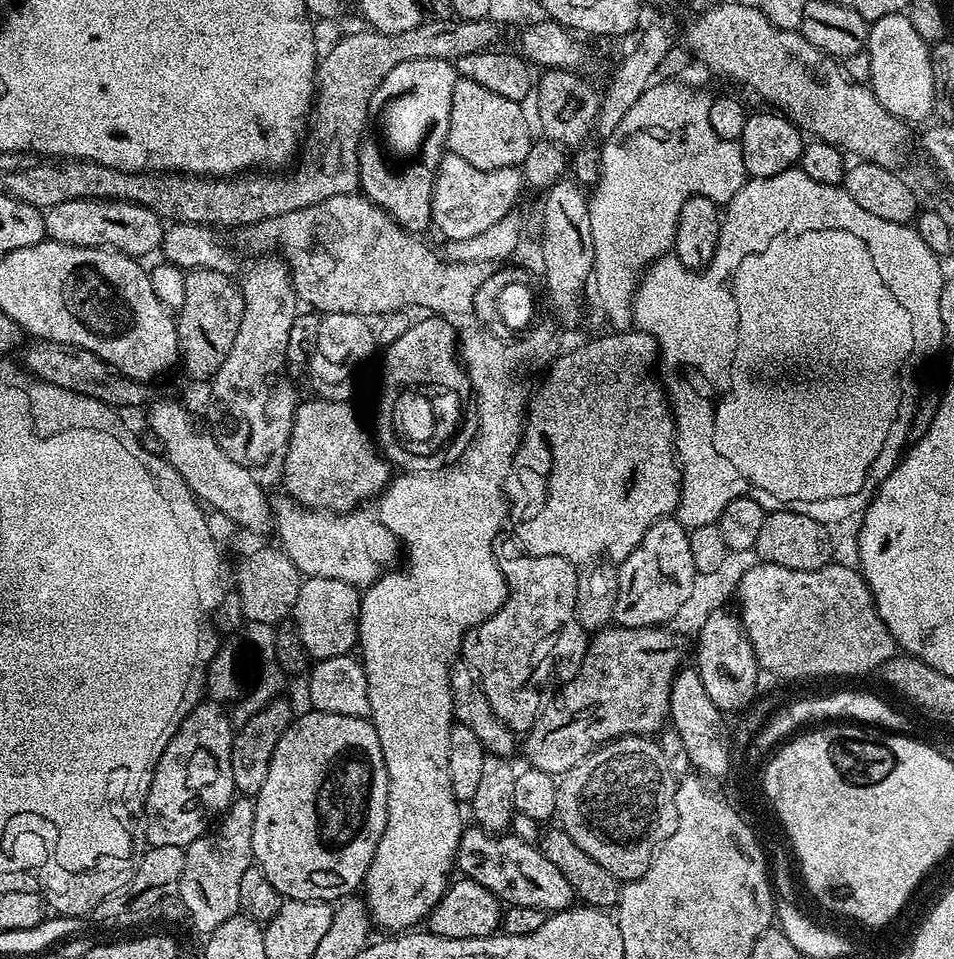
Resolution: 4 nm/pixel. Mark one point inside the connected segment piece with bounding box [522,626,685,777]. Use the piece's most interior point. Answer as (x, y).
(623, 688)

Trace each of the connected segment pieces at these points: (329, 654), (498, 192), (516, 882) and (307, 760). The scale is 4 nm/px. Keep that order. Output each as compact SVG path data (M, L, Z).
M307 577L301 583L296 607L290 616L295 623L298 639L313 661L346 656L357 647L361 599L359 587L335 578Z
M445 153L440 159L432 191L433 227L437 227L454 244L466 238L478 237L506 219L507 214L515 209L521 190L524 190L524 181L517 167L478 170L461 155Z
M479 826L465 827L456 851L456 868L464 871L461 873L467 879L486 886L508 906L537 908L539 912L551 914L566 911L578 900L562 870L558 870L536 844L527 844L511 834L493 834Z
M308 710L305 716L297 715L291 726L282 734L274 754L270 758L270 774L266 774L266 782L262 782L262 790L255 796L254 803L254 838L252 839L252 859L255 867L270 878L274 890L278 890L281 897L290 900L322 900L336 902L341 898L348 898L352 892L364 883L364 876L368 872L370 862L374 858L374 850L382 838L382 830L388 821L386 806L388 805L388 771L382 754L382 742L378 742L378 734L371 719L350 718L342 714L317 712Z

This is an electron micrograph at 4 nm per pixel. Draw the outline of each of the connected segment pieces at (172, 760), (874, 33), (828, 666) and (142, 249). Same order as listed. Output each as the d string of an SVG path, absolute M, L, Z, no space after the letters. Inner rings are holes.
M202 702L185 720L180 721L180 729L173 734L171 742L164 745L164 752L156 761L156 769L144 803L142 832L143 835L148 835L149 845L187 848L190 842L209 831L217 817L232 803L236 792L234 774L230 766L233 735L234 724L229 713L223 712L216 704Z
M904 12L886 14L886 18L871 21L866 45L868 74L872 93L882 102L891 116L913 122L933 115L936 106L934 74L930 66L930 44L910 26L910 18Z
M757 562L752 569L746 570L740 584L736 587L734 596L736 600L740 599L740 608L738 607L740 624L744 627L744 633L748 635L748 641L754 650L757 662L767 675L769 672L770 675L781 676L784 680L812 680L815 676L860 676L863 672L874 671L875 668L876 671L883 669L884 664L897 655L897 642L876 612L872 602L872 592L868 589L864 577L855 567L847 568L844 564L833 562L818 570L790 570L786 566L774 566L773 564Z
M75 200L59 203L44 212L45 235L63 245L109 248L133 258L145 258L161 247L165 236L163 221L156 212L124 200Z

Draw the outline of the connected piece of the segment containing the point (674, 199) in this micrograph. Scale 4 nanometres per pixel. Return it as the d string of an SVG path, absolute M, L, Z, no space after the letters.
M675 79L659 83L653 83L641 94L617 129L603 141L604 149L601 147L598 152L600 179L591 189L588 202L590 222L586 225L586 235L592 239L594 250L594 286L598 288L604 316L617 332L633 327L632 298L638 281L654 261L673 251L680 211L686 201L691 196L705 196L715 204L726 206L746 179L739 143L718 138L714 126L710 126L709 97L678 84L682 82Z

